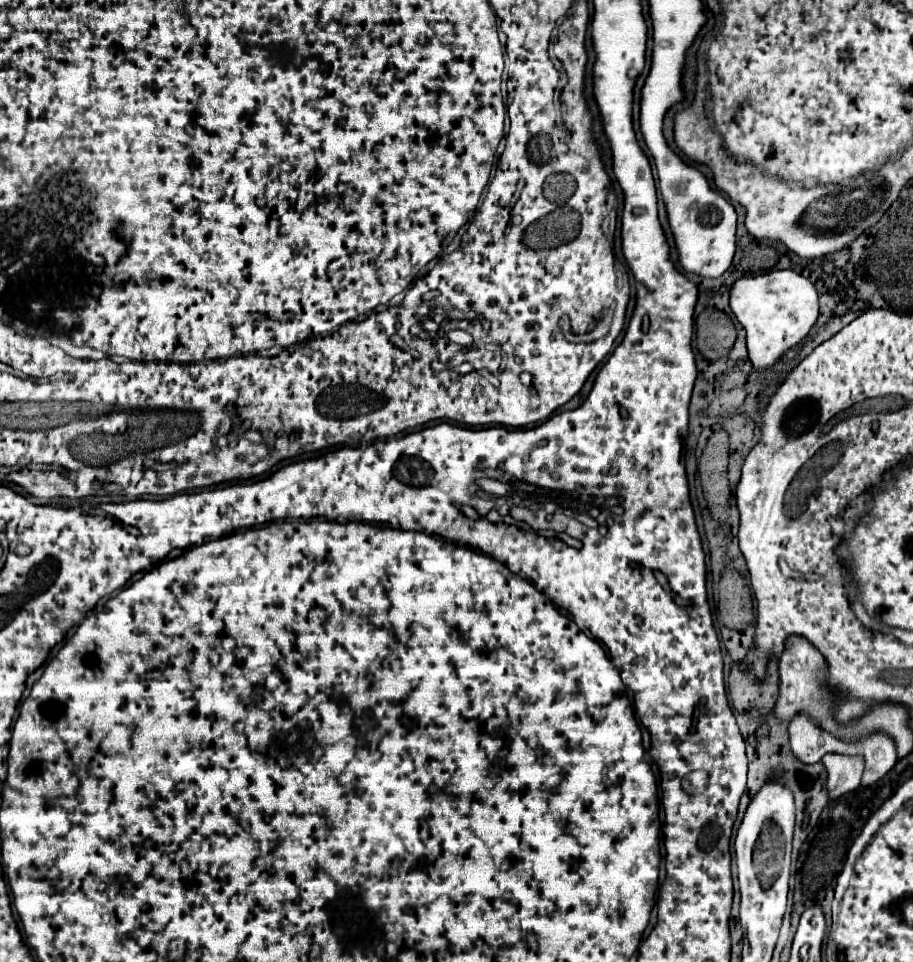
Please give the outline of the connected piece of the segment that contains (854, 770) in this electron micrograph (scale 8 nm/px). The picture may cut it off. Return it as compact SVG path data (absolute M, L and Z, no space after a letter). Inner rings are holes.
M825 755L823 763L829 773L827 789L831 799L851 793L859 787L865 765L863 755Z

